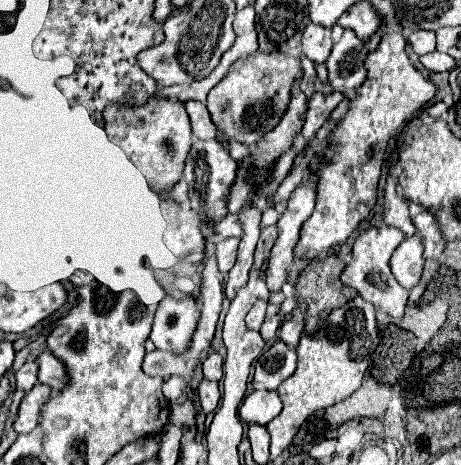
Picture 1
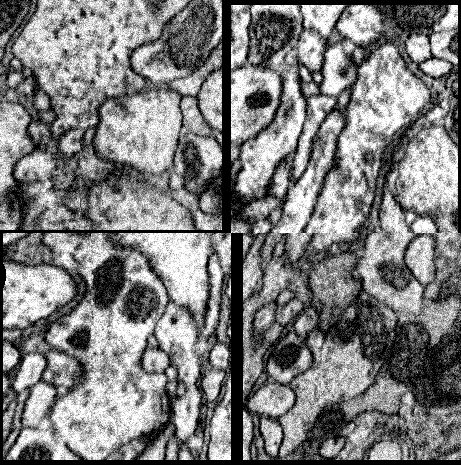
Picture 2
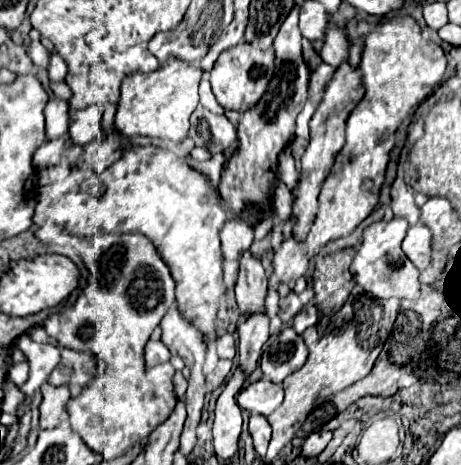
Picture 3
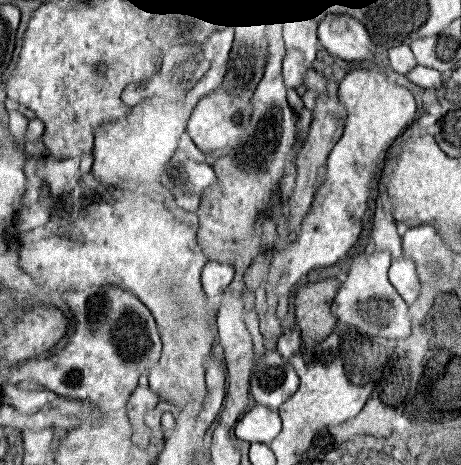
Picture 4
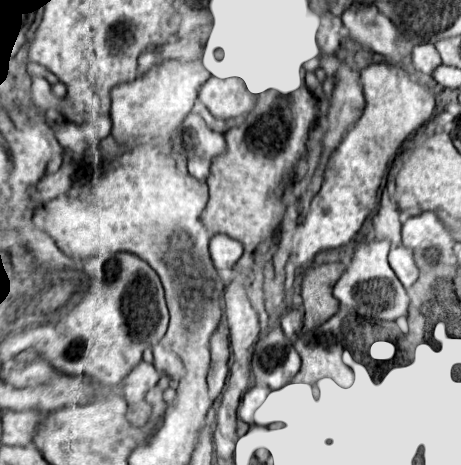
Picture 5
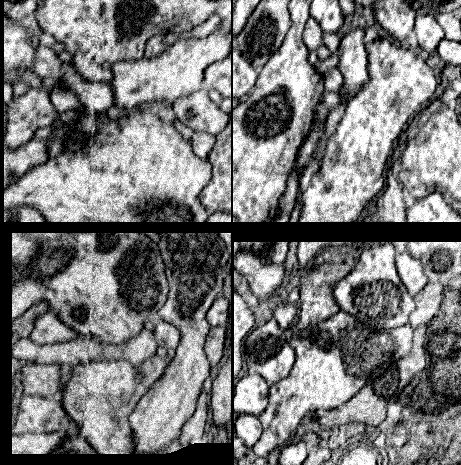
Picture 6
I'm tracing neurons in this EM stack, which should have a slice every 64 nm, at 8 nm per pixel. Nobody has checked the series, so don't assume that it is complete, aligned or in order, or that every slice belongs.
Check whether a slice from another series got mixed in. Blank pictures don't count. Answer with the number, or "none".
none

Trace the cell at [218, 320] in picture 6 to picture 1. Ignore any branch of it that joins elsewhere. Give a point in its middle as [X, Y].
[213, 367]

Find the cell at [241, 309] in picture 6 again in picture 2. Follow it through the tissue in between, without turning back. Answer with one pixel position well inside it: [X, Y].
[250, 279]

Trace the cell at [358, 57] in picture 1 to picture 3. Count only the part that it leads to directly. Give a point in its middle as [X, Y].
[335, 52]

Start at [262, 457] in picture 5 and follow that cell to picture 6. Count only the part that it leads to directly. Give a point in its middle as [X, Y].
[249, 428]

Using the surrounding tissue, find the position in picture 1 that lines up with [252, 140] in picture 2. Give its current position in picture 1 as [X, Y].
[256, 136]

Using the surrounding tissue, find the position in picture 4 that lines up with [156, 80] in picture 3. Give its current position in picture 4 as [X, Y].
[130, 130]

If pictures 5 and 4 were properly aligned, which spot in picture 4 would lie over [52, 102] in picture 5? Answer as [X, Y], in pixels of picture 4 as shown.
[30, 137]

